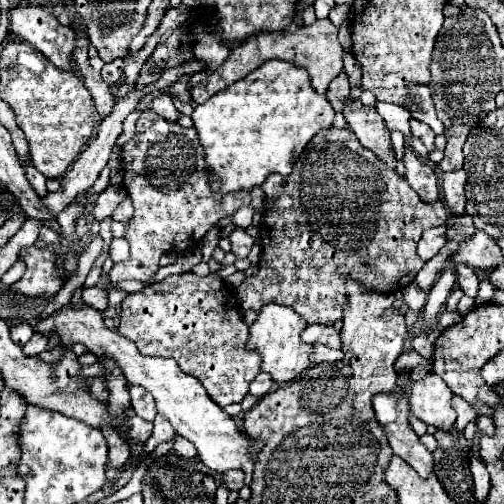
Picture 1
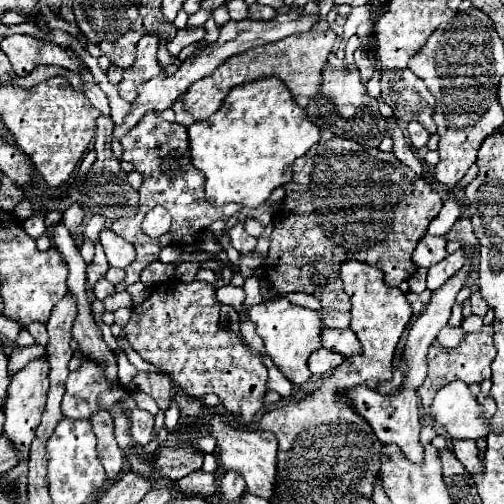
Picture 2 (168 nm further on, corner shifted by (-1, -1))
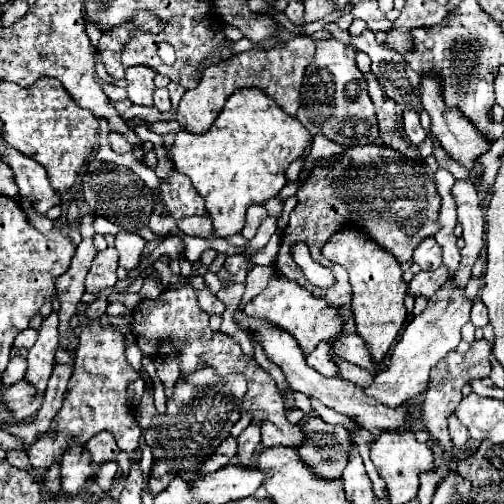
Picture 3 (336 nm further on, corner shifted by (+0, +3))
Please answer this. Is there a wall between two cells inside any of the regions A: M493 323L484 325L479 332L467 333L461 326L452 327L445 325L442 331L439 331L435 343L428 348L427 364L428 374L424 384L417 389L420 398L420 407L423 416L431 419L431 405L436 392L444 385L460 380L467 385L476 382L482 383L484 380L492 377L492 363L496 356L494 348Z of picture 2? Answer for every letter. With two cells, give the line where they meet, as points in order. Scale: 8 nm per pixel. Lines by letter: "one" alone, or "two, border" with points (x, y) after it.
A: two, border (467, 334), (456, 346), (442, 346), (435, 343)

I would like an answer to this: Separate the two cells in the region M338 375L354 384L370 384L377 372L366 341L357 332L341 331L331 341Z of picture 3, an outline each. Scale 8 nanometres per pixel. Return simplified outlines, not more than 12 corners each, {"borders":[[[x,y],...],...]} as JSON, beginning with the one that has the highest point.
{"borders":[[[339,332],[333,355],[372,375],[377,367],[366,341],[357,332]],[[338,355],[338,375],[354,384],[370,384],[371,372]]]}

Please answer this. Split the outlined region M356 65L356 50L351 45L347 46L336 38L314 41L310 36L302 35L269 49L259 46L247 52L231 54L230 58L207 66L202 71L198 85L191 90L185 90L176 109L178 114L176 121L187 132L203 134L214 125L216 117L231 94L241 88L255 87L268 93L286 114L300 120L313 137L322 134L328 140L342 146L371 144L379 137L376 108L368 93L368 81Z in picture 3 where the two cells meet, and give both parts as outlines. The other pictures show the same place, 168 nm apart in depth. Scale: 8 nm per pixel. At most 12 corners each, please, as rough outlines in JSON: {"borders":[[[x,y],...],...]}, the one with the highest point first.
{"borders":[[[316,41],[231,54],[185,90],[176,121],[203,134],[241,88],[296,117]],[[317,40],[296,117],[342,146],[379,137],[356,50]]]}

